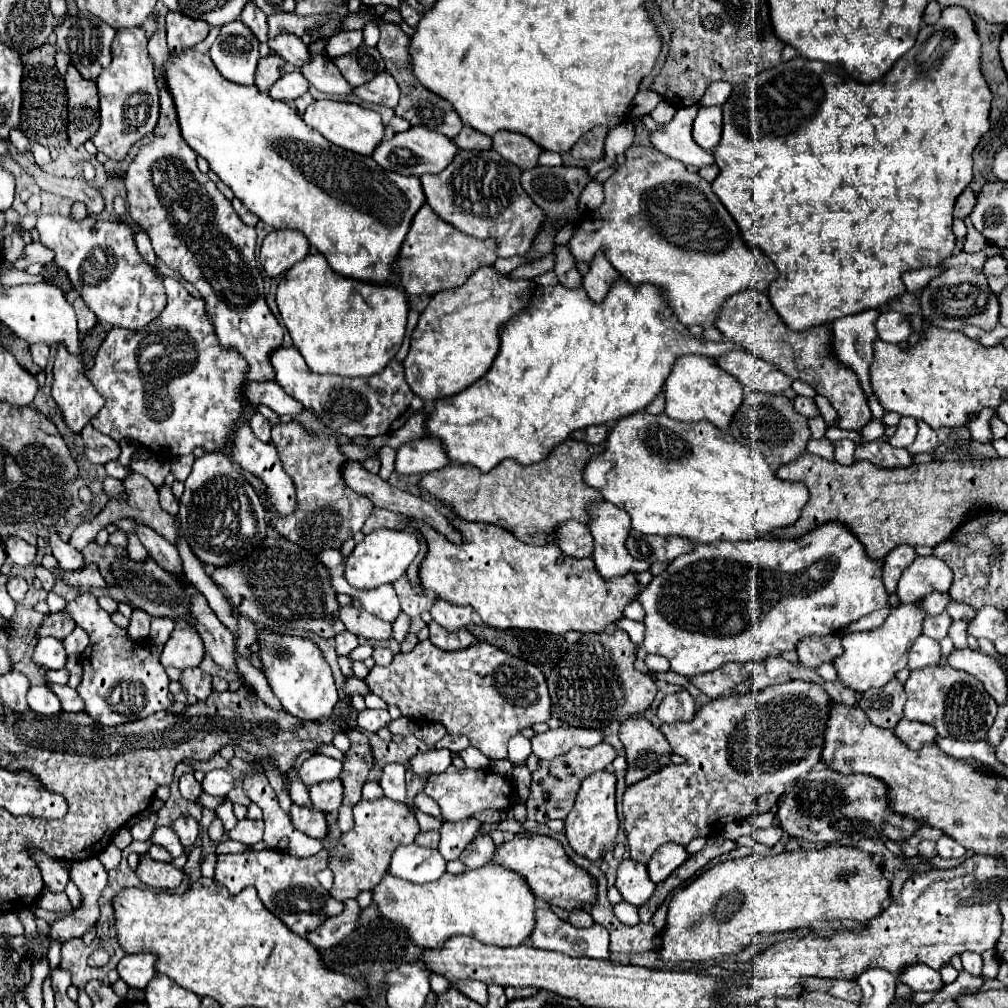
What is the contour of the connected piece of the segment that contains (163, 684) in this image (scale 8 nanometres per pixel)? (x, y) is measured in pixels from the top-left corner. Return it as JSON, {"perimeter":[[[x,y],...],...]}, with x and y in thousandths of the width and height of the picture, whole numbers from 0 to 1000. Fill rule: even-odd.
{"perimeter":[[[90,586],[78,588],[66,598],[64,606],[74,614],[74,618],[86,626],[88,640],[80,650],[82,674],[76,682],[84,697],[84,707],[100,719],[120,719],[134,713],[148,711],[156,705],[168,705],[168,672],[158,652],[150,650],[144,636],[128,636],[126,626],[116,622],[108,608],[96,600],[96,592]]]}

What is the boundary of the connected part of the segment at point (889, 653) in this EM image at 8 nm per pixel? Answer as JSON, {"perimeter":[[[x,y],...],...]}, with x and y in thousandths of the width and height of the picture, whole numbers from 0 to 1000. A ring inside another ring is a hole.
{"perimeter":[[[908,598],[892,600],[882,608],[874,622],[866,626],[858,626],[856,630],[838,630],[836,632],[836,650],[826,656],[828,666],[836,682],[858,688],[864,682],[874,682],[888,672],[892,664],[900,660],[900,648],[906,636],[914,630],[914,616],[918,608],[908,602]]]}

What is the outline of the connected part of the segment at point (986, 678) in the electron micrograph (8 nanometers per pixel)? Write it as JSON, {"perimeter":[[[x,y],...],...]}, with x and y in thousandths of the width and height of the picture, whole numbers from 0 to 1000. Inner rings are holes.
{"perimeter":[[[945,644],[943,650],[939,652],[939,658],[945,664],[953,664],[953,666],[959,666],[965,672],[969,672],[989,697],[997,695],[999,672],[983,652],[979,652],[971,646],[963,646],[963,644]]]}

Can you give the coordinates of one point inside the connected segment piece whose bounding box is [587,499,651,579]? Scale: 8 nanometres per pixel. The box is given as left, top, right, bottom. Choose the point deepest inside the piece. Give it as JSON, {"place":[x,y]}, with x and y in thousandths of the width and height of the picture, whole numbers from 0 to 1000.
{"place":[603,520]}

